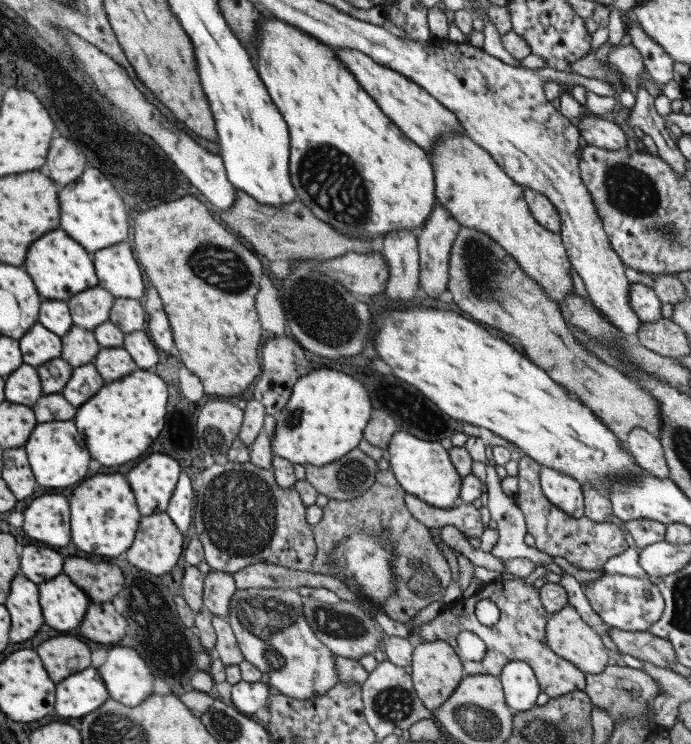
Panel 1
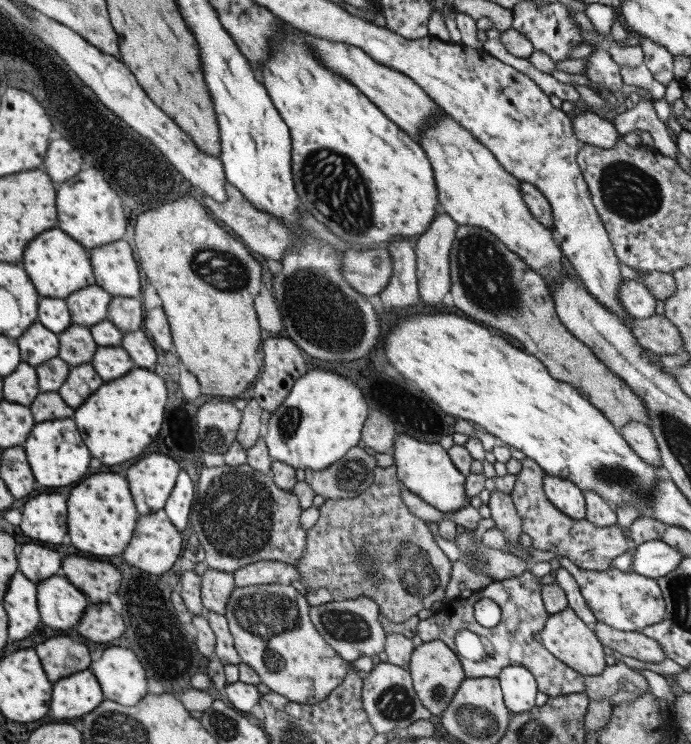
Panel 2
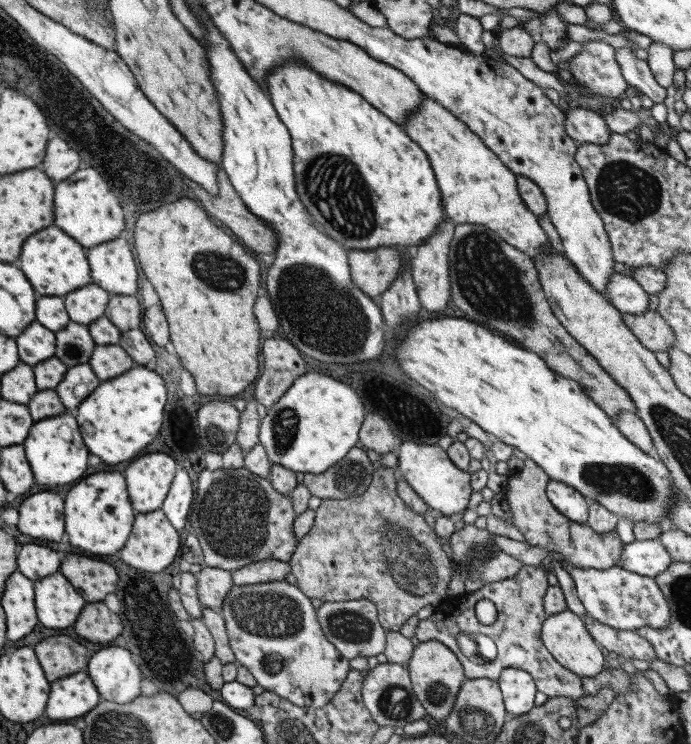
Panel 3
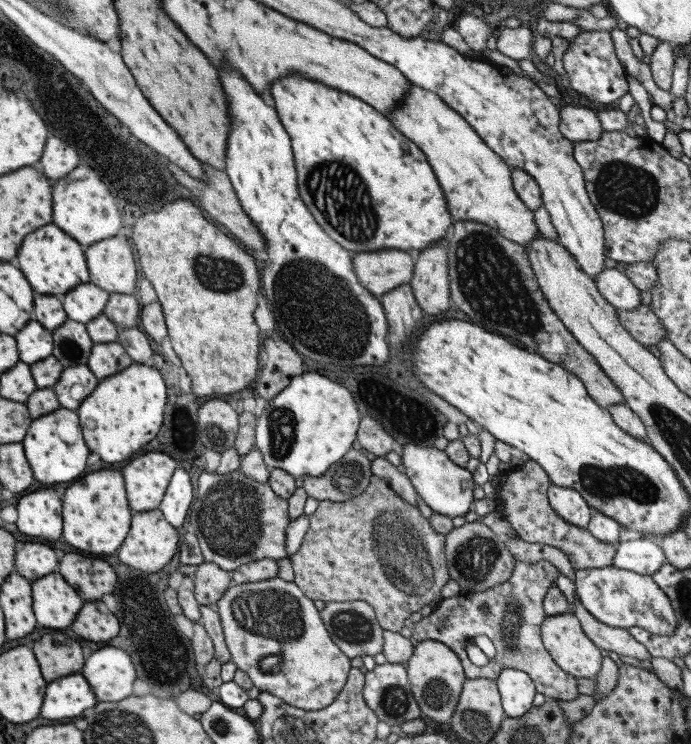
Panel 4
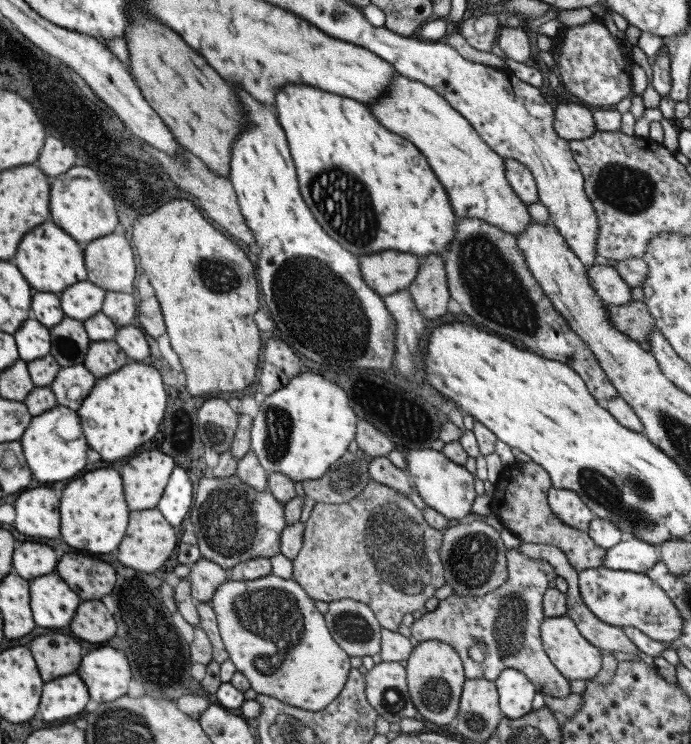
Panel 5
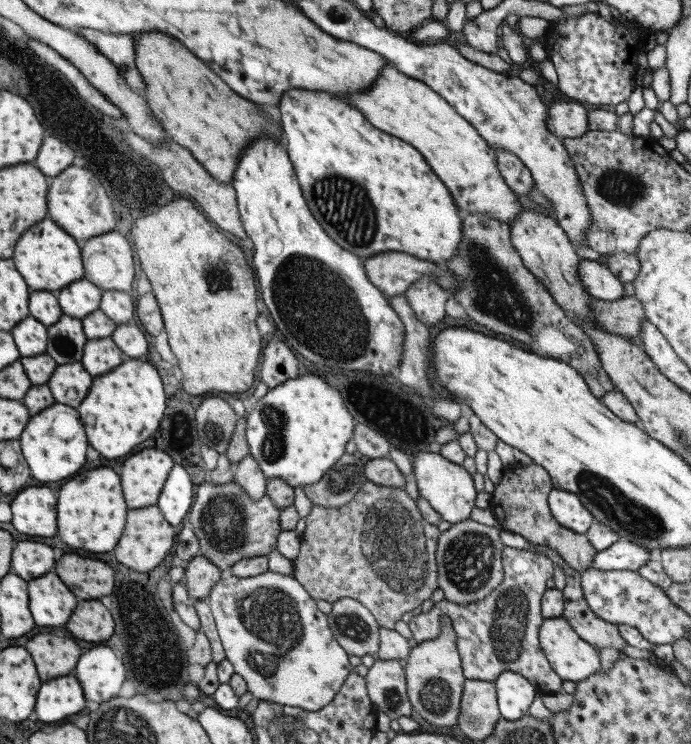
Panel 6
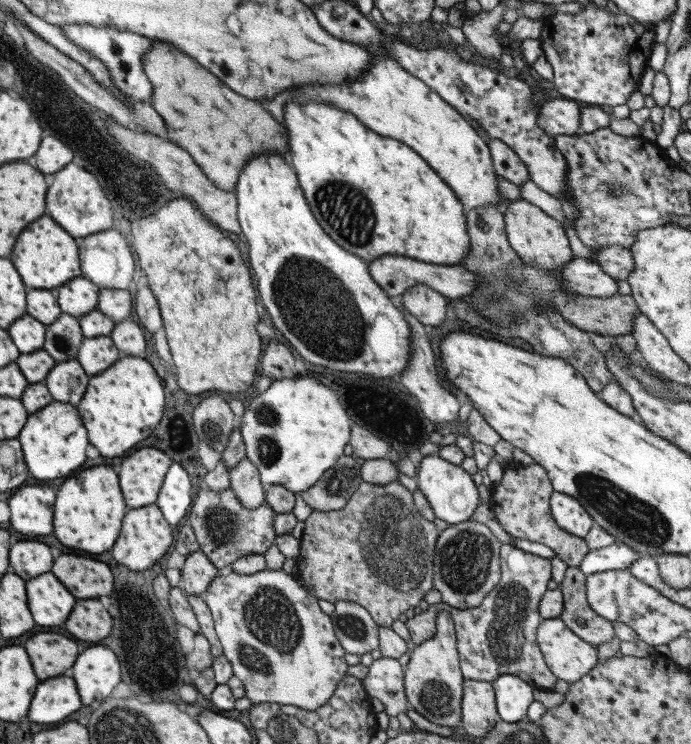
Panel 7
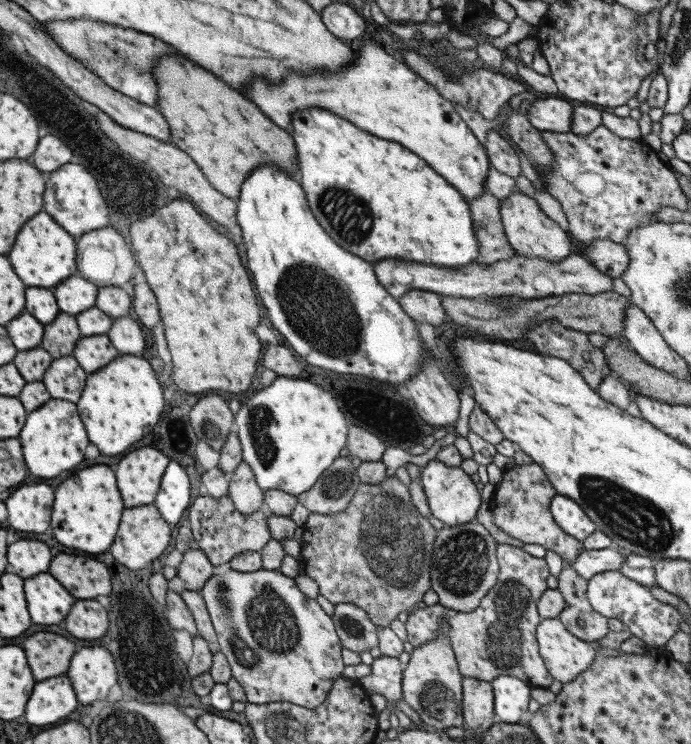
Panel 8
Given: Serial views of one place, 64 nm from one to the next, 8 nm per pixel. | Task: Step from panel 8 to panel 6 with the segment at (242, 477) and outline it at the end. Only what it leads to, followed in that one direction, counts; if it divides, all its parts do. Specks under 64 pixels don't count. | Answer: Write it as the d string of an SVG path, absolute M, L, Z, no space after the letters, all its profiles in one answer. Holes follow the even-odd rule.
M250 454L237 463L233 482L238 484L254 502L258 502L258 499L266 495L268 480Z

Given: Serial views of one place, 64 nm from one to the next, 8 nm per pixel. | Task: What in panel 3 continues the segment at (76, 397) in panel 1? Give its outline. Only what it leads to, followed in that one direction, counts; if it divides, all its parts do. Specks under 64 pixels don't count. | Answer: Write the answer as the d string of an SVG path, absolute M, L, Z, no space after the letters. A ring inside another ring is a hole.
M78 364L67 367L62 381L58 383L55 390L60 398L60 402L68 410L78 408L78 404L90 396L90 392L98 386L98 378L94 376L94 372L90 370L88 364Z

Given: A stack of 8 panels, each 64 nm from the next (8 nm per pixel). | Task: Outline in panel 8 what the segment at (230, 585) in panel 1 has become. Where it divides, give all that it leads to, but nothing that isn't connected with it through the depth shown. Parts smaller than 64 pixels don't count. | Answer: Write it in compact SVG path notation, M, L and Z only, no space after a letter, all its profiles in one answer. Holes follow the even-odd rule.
M191 548L183 553L183 560L177 568L177 577L184 582L188 591L199 592L212 577L213 564L200 548Z

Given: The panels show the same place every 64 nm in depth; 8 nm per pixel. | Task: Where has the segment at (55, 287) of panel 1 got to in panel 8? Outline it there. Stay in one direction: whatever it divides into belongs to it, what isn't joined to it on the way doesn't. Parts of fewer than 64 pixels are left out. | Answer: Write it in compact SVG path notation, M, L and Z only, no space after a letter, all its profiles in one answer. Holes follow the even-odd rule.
M38 212L18 232L16 242L8 254L12 268L27 287L53 289L64 279L79 274L74 238L66 234L46 212Z

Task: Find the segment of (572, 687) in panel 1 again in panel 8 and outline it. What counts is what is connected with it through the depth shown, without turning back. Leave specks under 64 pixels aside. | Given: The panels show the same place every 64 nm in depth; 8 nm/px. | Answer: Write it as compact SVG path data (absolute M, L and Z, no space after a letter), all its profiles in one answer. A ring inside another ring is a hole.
M510 544L496 547L499 564L498 579L490 593L472 612L456 612L440 604L409 611L405 622L407 638L414 647L436 640L442 632L442 618L448 622L448 638L456 654L463 677L492 682L499 676L512 676L527 682L531 687L548 688L554 678L550 676L539 654L536 629L542 620L537 610L538 600L548 589L550 574L544 558L530 555L524 549Z

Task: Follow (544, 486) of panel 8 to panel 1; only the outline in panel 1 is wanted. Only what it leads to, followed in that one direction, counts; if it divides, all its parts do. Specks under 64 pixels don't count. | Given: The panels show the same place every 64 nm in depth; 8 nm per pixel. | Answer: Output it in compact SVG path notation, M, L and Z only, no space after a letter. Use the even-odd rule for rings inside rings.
M523 453L518 465L519 472L516 476L518 479L518 492L516 492L514 499L525 517L527 534L534 536L535 547L539 551L553 557L562 556L570 564L582 570L604 571L606 561L613 556L622 554L629 547L620 526L624 526L629 531L639 548L664 541L667 525L653 519L643 517L623 524L613 524L611 522L598 523L589 520L586 516L581 518L570 517L548 501L543 494L540 483L542 467Z

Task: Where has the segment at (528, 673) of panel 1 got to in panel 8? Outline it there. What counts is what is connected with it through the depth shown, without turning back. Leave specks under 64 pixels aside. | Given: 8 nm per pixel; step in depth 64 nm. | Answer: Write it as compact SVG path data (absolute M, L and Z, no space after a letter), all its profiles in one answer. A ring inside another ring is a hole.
M499 676L490 682L494 694L494 714L498 722L521 723L529 713L530 688L512 676Z

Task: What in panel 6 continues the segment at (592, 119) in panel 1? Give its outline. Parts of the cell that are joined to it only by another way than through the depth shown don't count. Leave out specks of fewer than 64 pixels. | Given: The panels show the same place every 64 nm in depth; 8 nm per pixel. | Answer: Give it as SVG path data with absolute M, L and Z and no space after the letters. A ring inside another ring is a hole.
M554 102L547 108L548 130L560 139L578 138L588 133L585 104L573 102Z

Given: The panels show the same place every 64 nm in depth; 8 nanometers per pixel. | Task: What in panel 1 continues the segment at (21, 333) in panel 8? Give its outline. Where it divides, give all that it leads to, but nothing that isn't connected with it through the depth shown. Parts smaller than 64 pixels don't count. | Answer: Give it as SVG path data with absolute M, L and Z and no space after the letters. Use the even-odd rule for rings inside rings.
M40 323L34 324L19 340L24 363L37 367L62 354L61 338Z

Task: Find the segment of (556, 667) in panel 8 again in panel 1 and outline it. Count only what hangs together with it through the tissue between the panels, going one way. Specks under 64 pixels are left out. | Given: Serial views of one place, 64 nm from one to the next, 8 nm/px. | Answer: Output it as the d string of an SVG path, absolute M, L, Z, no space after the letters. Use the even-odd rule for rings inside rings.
M566 604L562 610L551 613L546 623L546 644L568 662L572 662L578 670L585 674L600 674L608 665L608 648L602 643L601 631L588 626L576 608Z

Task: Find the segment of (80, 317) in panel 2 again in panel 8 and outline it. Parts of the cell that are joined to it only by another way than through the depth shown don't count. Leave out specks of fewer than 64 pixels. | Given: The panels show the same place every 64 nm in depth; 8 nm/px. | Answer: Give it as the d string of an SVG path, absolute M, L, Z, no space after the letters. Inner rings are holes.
M76 274L64 279L52 291L60 312L76 316L95 306L98 289L93 282Z

